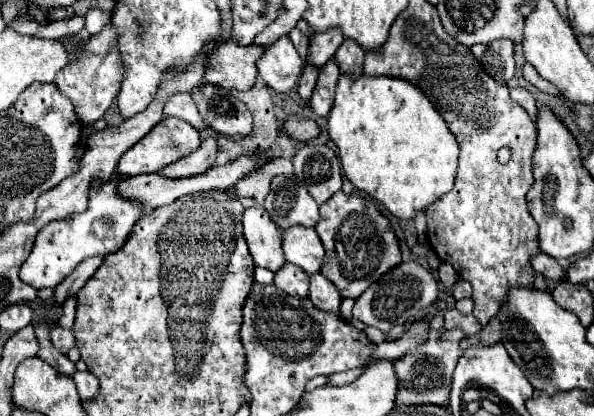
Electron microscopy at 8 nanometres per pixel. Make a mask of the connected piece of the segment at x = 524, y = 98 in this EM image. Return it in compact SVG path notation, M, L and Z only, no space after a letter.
M514 87L514 89L510 89L510 97L512 97L520 107L524 107L524 109L528 111L528 115L530 115L532 121L536 121L536 113L538 113L538 109L536 109L536 101L534 101L534 97L532 97L526 89Z

